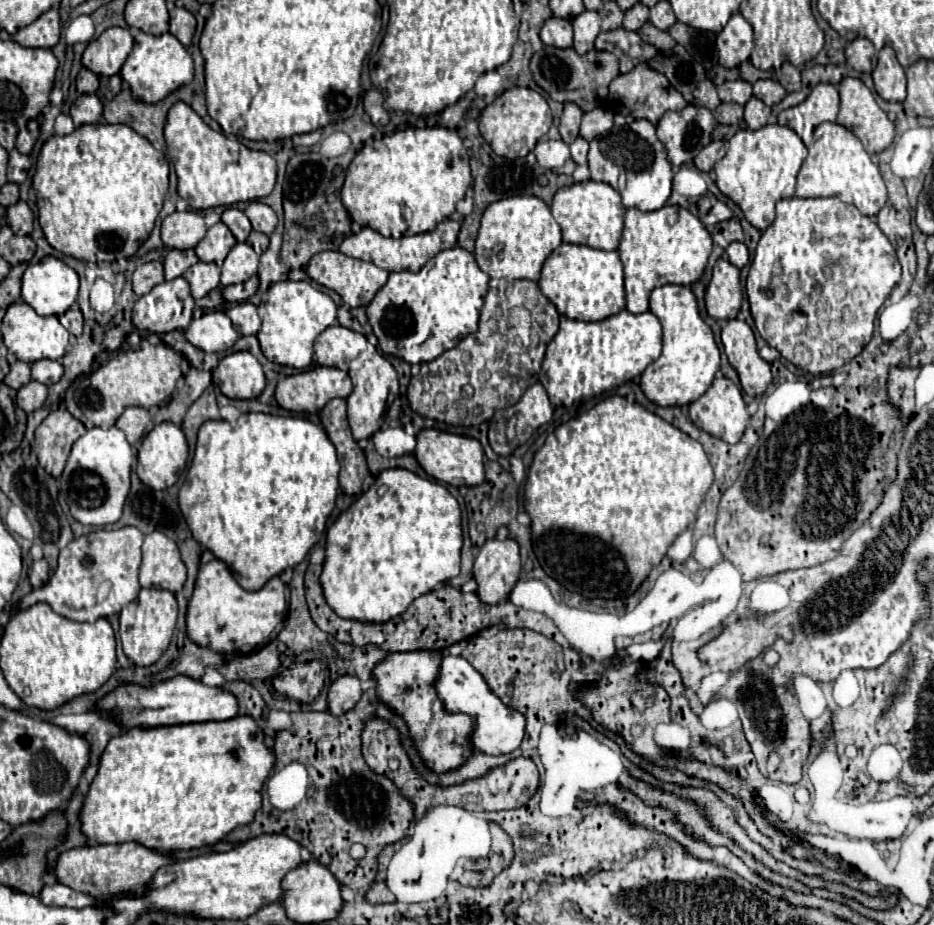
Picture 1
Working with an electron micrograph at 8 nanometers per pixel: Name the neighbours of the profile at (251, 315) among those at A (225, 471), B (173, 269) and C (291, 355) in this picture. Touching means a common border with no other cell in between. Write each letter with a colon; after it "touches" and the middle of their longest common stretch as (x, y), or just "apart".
A: apart
B: apart
C: touches (260, 319)

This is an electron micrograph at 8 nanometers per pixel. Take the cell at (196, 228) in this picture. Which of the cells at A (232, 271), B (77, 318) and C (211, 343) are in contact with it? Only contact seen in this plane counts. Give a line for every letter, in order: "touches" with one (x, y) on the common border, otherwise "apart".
A: apart
B: apart
C: apart

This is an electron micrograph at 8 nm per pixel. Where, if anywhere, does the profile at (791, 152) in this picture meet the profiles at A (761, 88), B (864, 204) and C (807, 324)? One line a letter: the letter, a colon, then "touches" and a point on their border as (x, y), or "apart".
A: apart
B: touches (799, 170)
C: touches (774, 211)

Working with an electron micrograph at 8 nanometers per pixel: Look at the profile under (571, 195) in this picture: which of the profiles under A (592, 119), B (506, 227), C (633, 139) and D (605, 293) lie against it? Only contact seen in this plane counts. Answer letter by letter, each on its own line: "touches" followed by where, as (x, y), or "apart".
A: apart
B: touches (556, 222)
C: touches (613, 189)
D: touches (589, 246)

